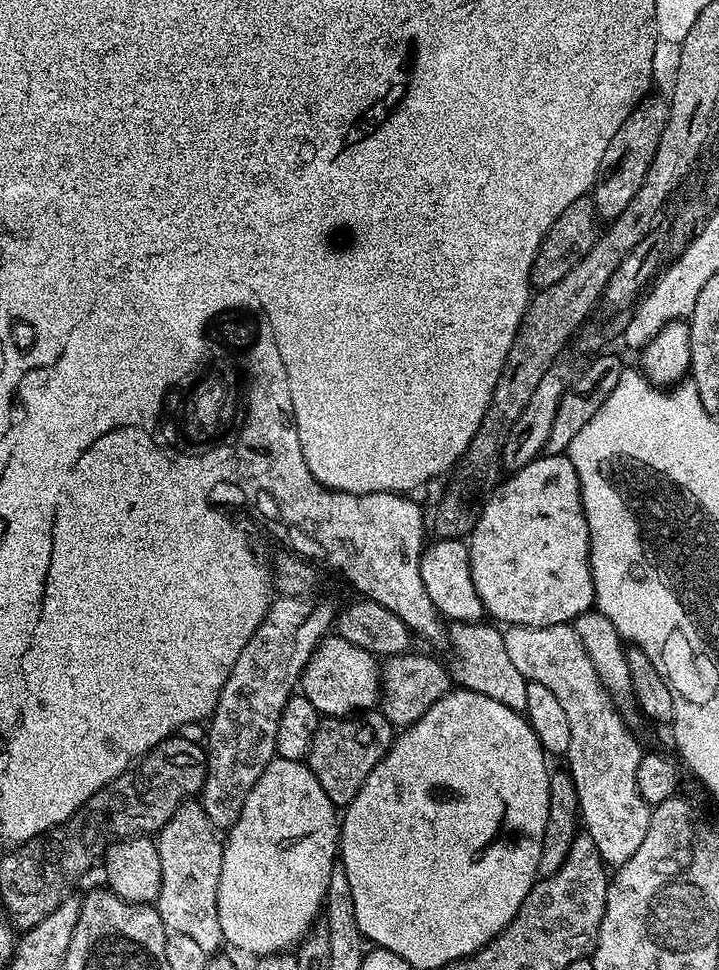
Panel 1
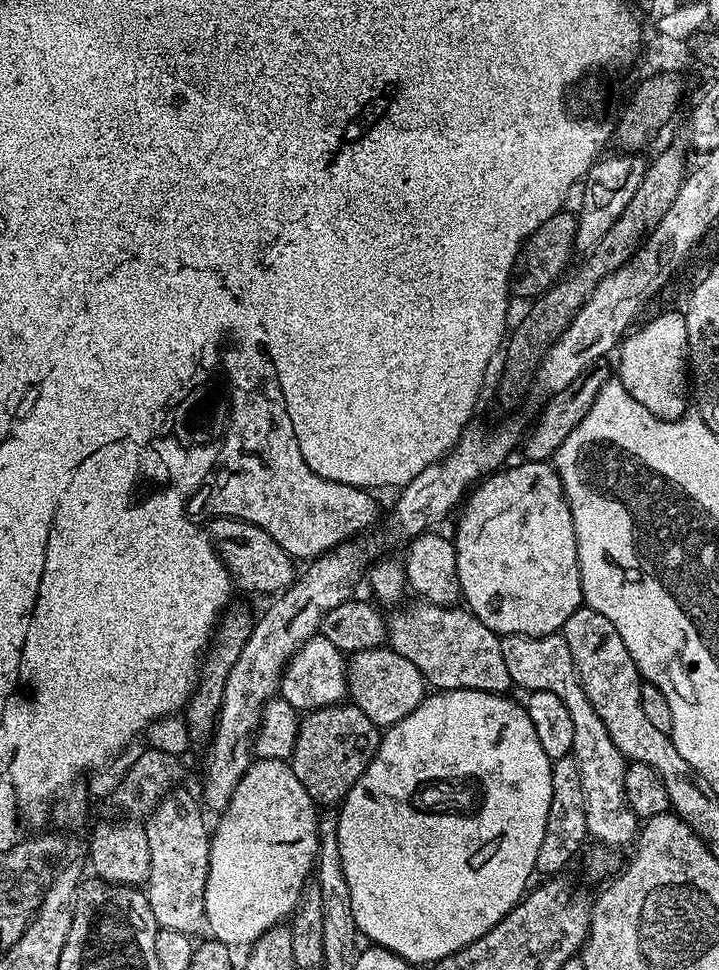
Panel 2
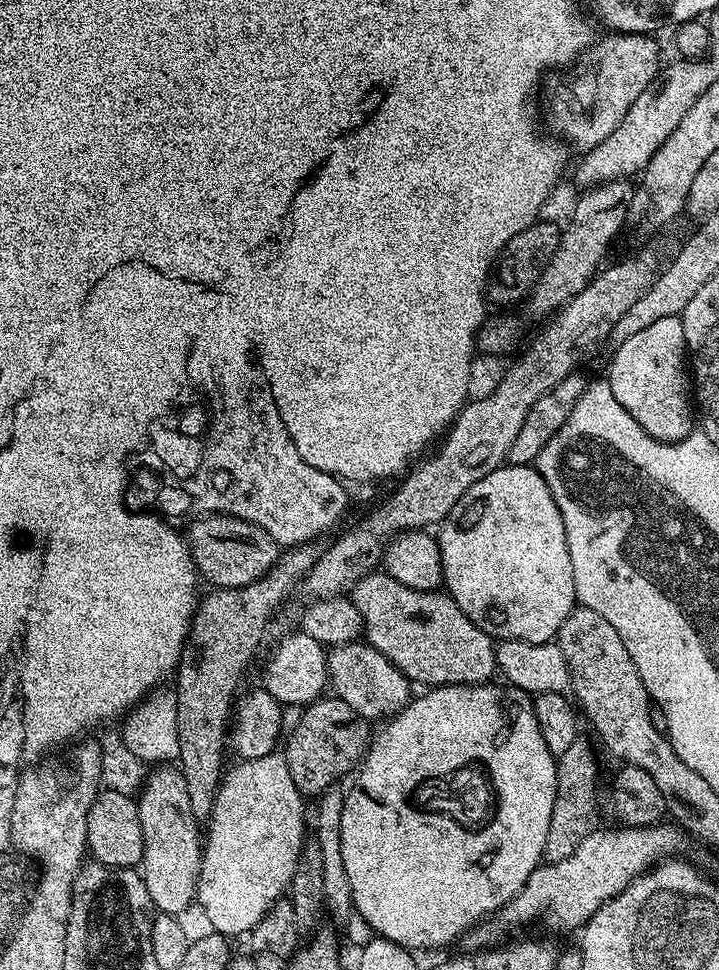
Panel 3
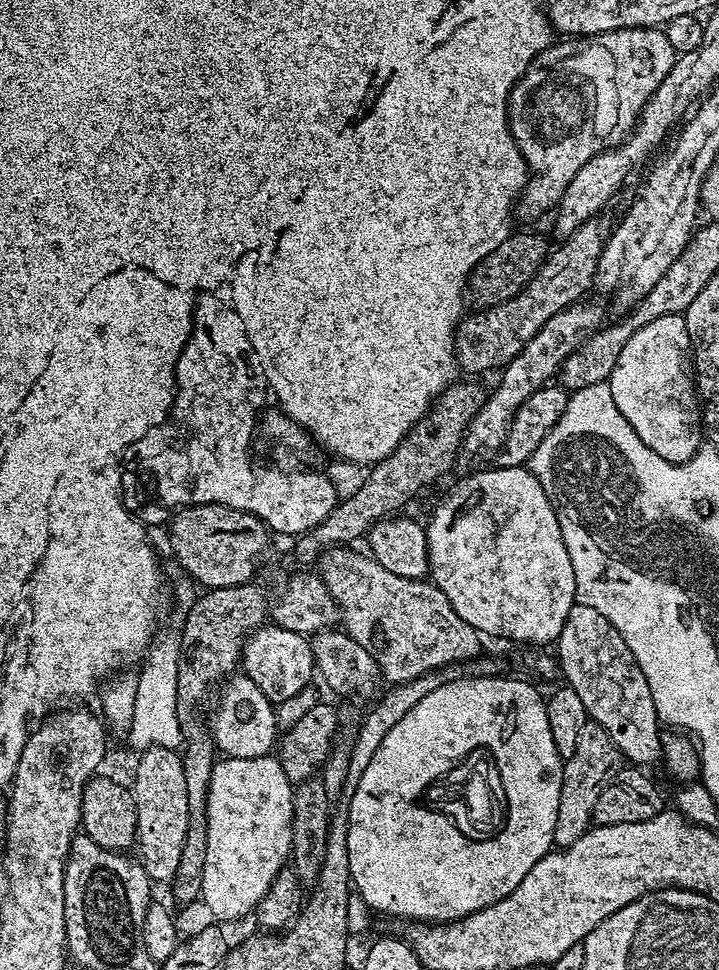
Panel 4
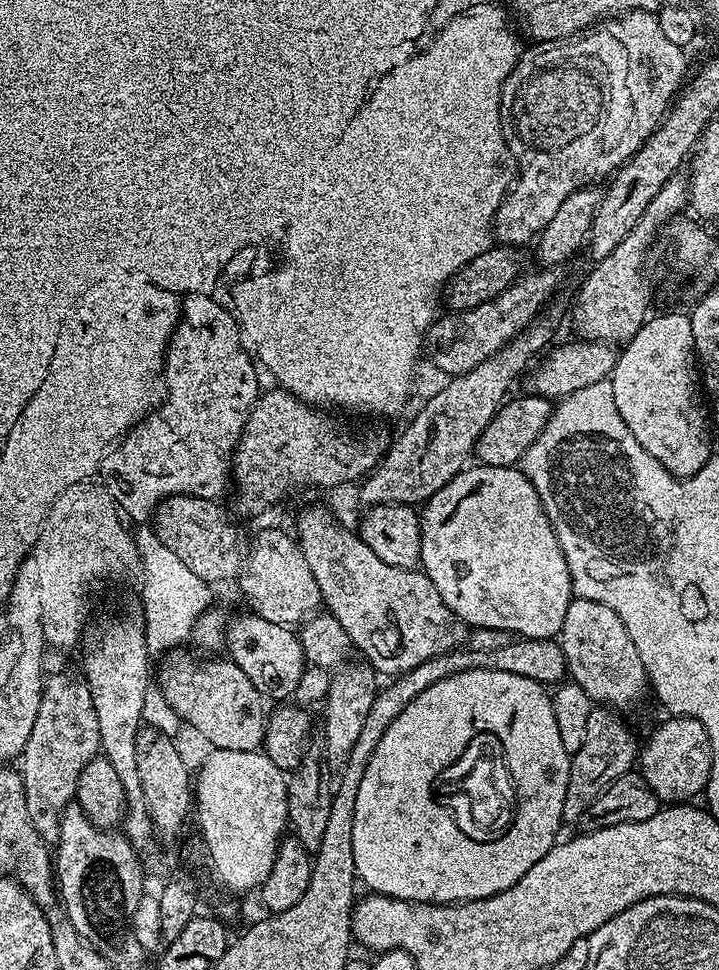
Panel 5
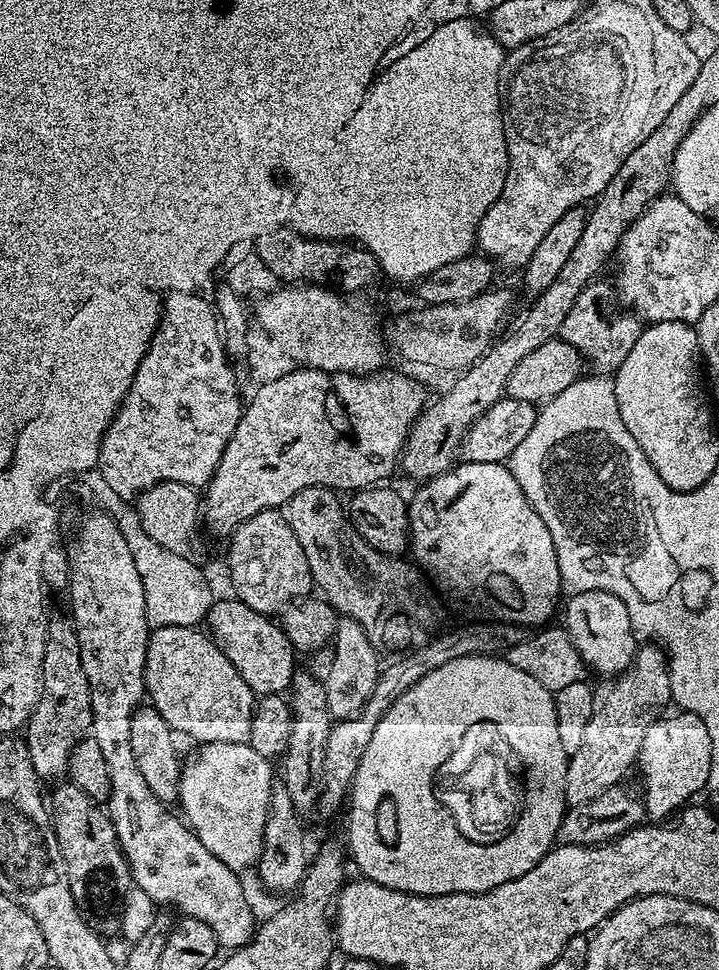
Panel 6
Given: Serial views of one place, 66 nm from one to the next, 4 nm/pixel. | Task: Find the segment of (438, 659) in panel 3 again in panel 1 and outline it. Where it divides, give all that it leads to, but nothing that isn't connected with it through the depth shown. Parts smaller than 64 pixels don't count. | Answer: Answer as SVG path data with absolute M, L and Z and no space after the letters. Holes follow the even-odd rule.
M486 622L475 624L453 623L448 632L449 645L452 644L460 660L460 676L457 683L472 692L501 702L518 713L525 713L526 690L529 683L518 673L514 662L507 657L503 633Z

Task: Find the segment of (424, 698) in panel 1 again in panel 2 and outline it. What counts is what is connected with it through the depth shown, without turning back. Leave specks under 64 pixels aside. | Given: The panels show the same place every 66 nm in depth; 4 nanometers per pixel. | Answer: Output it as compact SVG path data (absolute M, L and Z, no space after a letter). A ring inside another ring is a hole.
M389 646L353 652L347 657L346 663L351 703L360 708L362 714L366 714L366 718L370 718L370 722L374 722L381 730L402 722L402 718L406 718L406 714L410 714L424 700L424 676L418 667L396 654Z

